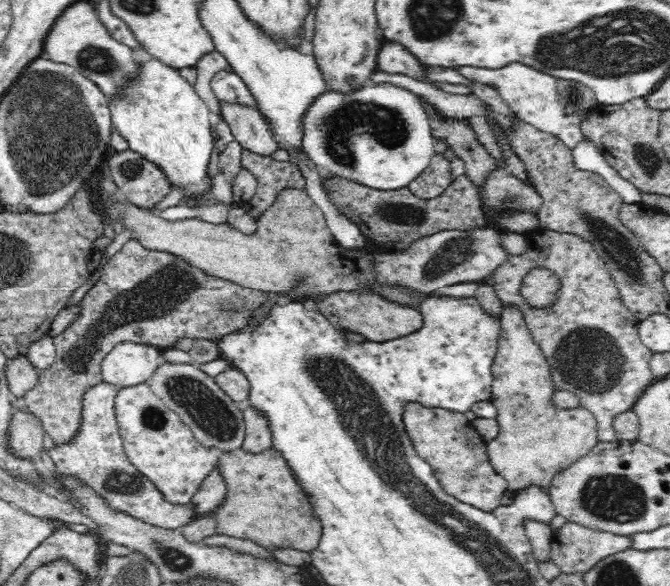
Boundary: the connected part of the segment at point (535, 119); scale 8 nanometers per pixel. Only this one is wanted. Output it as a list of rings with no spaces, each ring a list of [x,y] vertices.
[[[522,63],[505,64],[499,69],[476,68],[475,66],[458,66],[454,69],[469,81],[494,86],[519,118],[542,132],[557,136],[570,150],[574,150],[585,138],[581,131],[581,122],[585,121],[589,109],[580,108],[576,113],[566,115],[565,106],[559,99],[556,77]]]

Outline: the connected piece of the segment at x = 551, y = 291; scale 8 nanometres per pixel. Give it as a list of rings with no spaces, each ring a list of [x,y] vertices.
[[[535,269],[526,274],[522,283],[521,296],[532,307],[550,307],[558,298],[559,280],[548,269]]]

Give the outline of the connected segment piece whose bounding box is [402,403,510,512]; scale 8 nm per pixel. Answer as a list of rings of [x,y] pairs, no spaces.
[[[408,403],[403,408],[402,420],[415,452],[432,467],[440,486],[455,500],[484,512],[492,512],[506,503],[510,496],[506,479],[492,468],[486,441],[464,413]]]

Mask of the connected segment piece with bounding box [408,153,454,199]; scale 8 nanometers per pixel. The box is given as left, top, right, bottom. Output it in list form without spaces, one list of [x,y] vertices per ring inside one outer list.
[[[435,153],[430,166],[414,179],[408,188],[420,199],[432,199],[442,194],[454,180],[450,174],[450,160]]]

